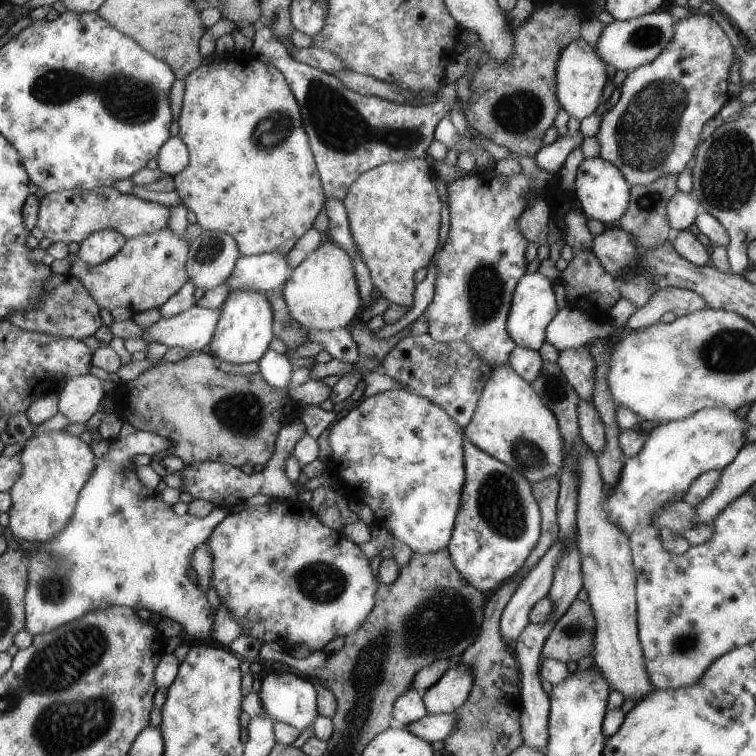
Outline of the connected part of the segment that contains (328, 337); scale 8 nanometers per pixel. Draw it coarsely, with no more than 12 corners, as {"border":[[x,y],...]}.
{"border":[[348,327],[305,330],[331,359],[358,361],[358,346]]}

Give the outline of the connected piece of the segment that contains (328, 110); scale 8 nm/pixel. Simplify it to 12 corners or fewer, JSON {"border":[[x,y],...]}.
{"border":[[260,21],[250,53],[302,110],[326,198],[423,159],[455,82],[417,108],[289,58]]}

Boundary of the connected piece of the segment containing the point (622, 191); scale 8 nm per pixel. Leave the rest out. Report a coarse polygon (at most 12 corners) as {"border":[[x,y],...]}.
{"border":[[599,157],[579,164],[573,195],[588,220],[626,213],[629,184]]}

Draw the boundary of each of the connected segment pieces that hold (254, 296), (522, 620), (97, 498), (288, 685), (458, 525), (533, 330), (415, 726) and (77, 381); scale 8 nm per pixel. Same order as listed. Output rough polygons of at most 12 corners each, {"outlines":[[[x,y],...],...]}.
{"outlines":[[[231,288],[210,340],[218,364],[258,362],[271,334],[271,304]],[[559,540],[543,554],[502,611],[502,641],[511,647],[531,606],[547,595]],[[164,450],[107,451],[70,521],[27,545],[25,632],[109,606],[211,638],[187,576],[228,509],[175,514],[135,476]],[[279,669],[257,694],[272,722],[299,732],[318,715],[309,679]],[[469,442],[446,550],[490,594],[540,536],[532,485]],[[537,271],[519,278],[506,319],[516,346],[537,351],[559,310]],[[455,712],[427,714],[404,730],[426,742],[455,730]],[[89,374],[67,380],[57,411],[86,423],[105,397]]]}

